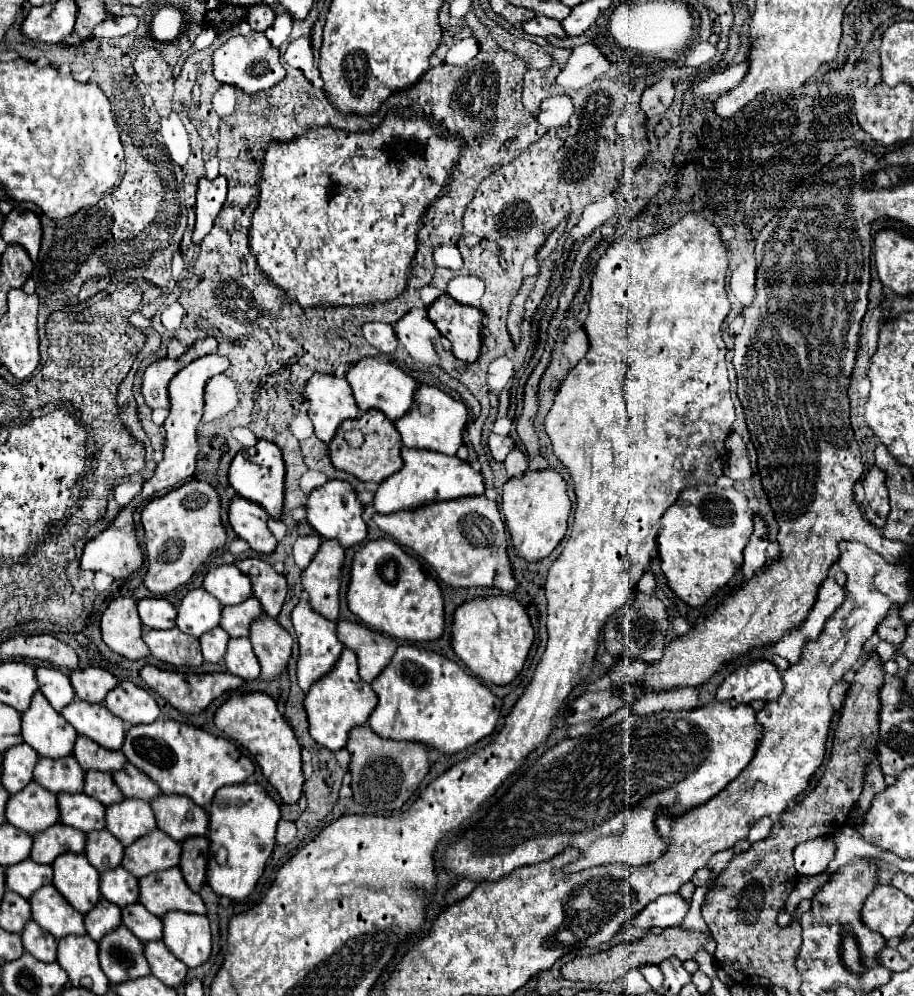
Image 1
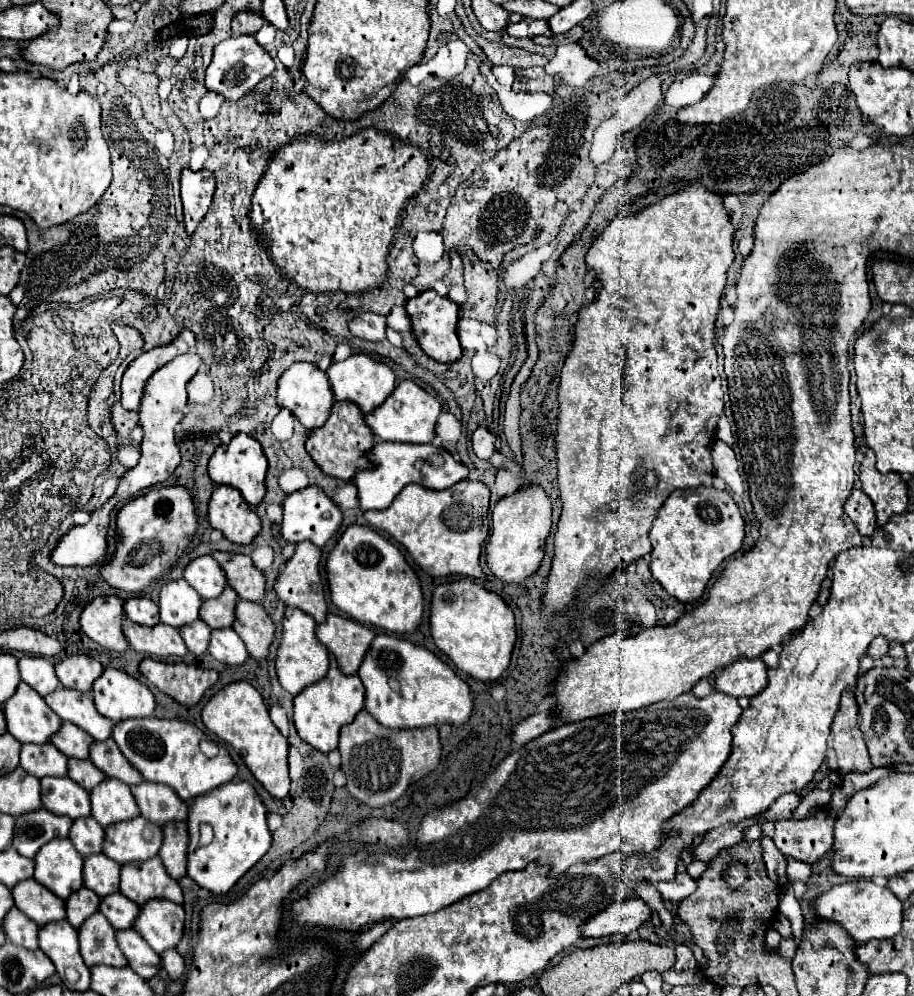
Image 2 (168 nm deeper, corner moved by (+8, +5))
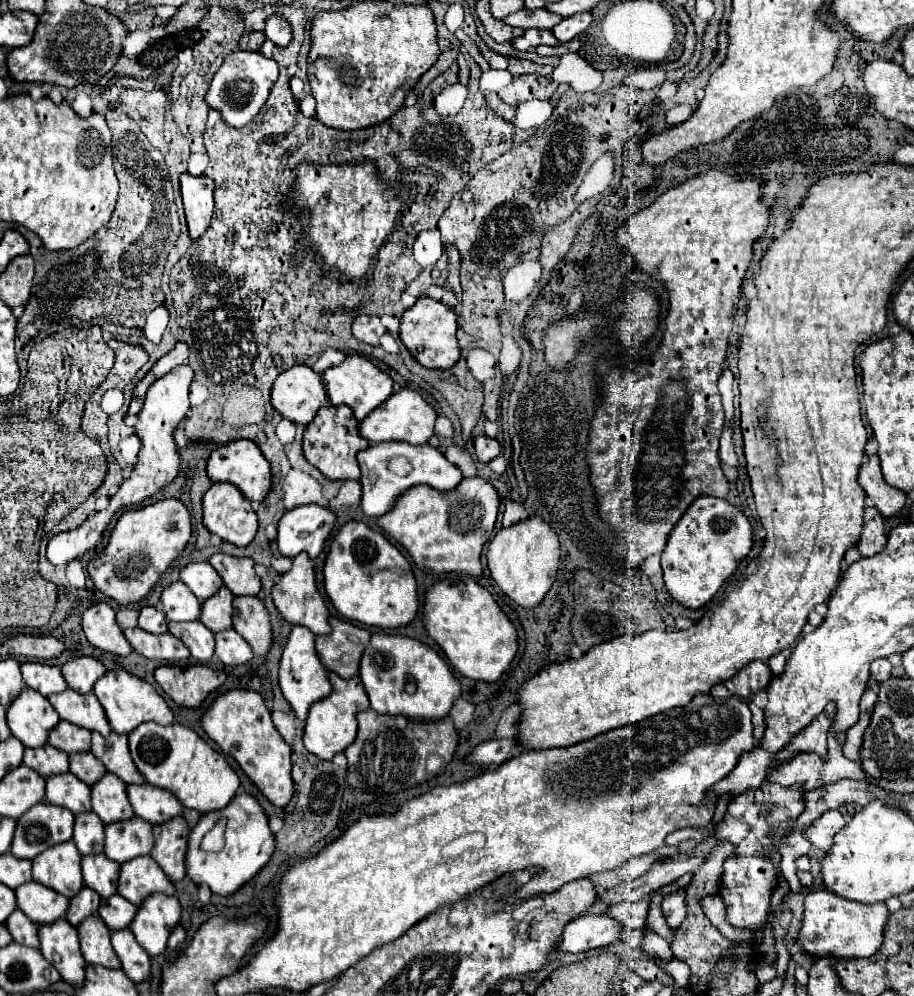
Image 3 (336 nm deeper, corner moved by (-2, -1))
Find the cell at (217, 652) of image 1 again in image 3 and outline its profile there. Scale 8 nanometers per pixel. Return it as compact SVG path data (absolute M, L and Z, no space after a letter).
M199 620L193 622L169 622L169 632L179 638L199 662L207 662L215 652L215 638L209 628Z

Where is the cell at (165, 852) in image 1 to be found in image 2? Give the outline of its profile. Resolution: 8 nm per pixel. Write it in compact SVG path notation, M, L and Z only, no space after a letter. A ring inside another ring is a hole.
M139 816L123 824L113 824L111 828L105 830L103 854L107 854L111 860L119 864L143 862L157 856L161 850L161 844L163 844L163 830L147 822L143 816ZM145 828L151 828L153 832L149 840L143 838Z

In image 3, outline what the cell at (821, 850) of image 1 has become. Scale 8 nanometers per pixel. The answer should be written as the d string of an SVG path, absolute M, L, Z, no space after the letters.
M829 810L829 814L823 814L821 818L817 818L817 822L813 822L813 826L809 826L805 836L813 846L827 852L833 846L833 836L843 826L845 826L845 820L843 820L841 812L839 810Z

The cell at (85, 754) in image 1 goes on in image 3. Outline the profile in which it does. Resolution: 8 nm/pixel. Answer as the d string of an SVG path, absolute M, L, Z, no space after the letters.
M61 720L51 732L49 732L49 738L47 738L47 744L67 752L67 754L75 754L75 752L87 752L91 750L91 732L81 728L81 726L75 726L71 722L65 722Z

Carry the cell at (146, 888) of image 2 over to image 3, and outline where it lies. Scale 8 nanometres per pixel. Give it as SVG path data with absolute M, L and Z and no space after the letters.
M149 856L133 858L129 862L121 864L119 870L119 882L117 882L117 894L127 898L133 904L141 904L145 896L153 892L173 894L173 882L165 876L165 872L153 862Z

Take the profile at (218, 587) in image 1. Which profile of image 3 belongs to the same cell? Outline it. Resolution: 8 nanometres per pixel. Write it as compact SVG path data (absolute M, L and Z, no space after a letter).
M209 562L187 564L185 568L181 568L179 576L199 600L213 596L221 588L221 578L213 570L213 566L209 566Z

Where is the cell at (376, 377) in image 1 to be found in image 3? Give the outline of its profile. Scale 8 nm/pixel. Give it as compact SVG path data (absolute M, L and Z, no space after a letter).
M357 354L347 356L339 366L327 368L321 374L321 378L323 378L323 386L329 402L333 406L339 406L339 404L349 406L357 420L363 420L371 410L381 406L393 394L393 380L385 372L381 372L375 364L371 364L367 358Z

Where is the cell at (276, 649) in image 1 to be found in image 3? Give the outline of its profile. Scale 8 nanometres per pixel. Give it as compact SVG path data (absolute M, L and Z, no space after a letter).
M237 596L233 608L233 628L249 642L255 654L267 656L271 648L271 622L263 602L257 596Z

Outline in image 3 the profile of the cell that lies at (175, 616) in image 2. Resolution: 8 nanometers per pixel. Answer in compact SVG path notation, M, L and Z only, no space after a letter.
M175 582L167 586L161 592L161 604L163 604L163 614L167 616L167 620L173 620L173 622L199 620L201 602L183 582Z

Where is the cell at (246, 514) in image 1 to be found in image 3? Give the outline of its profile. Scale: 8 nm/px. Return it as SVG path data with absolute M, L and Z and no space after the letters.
M221 482L203 496L203 524L221 540L247 546L257 532L257 514L233 484Z

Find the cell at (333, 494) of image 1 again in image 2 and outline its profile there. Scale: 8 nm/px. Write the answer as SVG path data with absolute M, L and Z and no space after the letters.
M307 486L295 494L289 494L287 500L283 502L283 522L281 522L281 536L287 542L303 542L309 540L313 544L317 544L319 548L325 546L333 534L341 528L343 522L343 514L341 508L325 494L323 488L319 486Z

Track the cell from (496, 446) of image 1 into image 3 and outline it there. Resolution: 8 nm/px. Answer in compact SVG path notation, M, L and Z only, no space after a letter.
M477 436L473 442L473 448L475 448L475 456L479 462L489 462L495 456L499 456L499 452L501 452L499 442L493 438L487 438L487 436Z

